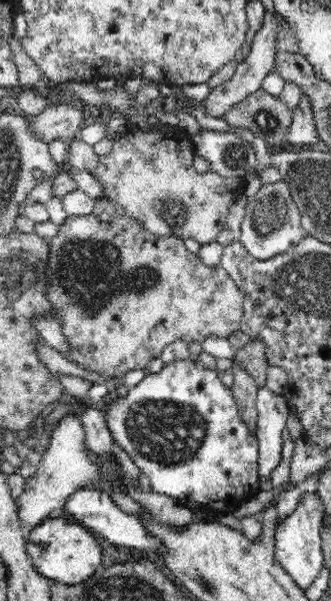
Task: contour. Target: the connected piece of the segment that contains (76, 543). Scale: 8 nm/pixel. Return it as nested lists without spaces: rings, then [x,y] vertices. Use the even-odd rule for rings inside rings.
[[[54,514],[37,525],[26,539],[30,564],[46,579],[66,585],[79,585],[101,565],[101,547],[88,529],[69,522],[62,514]]]

